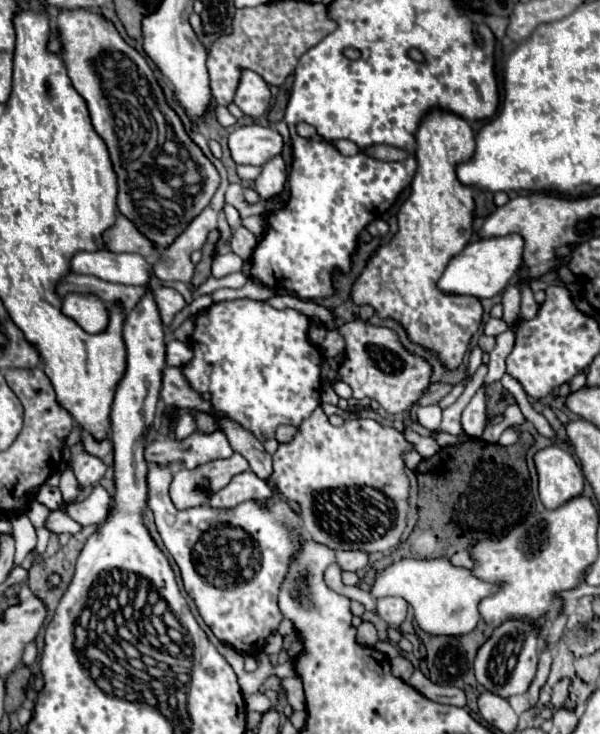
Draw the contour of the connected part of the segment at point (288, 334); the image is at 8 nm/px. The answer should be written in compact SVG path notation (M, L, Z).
M257 299L217 301L195 315L195 331L189 341L195 357L183 367L183 373L195 391L211 393L211 403L219 415L235 419L265 441L275 435L279 425L297 427L321 405L323 351L311 343L309 327L311 319L297 309L275 309Z

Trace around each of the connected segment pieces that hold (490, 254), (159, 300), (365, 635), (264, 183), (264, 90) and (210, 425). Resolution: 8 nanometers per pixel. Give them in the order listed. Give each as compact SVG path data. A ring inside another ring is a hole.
M511 233L505 237L489 237L469 243L455 259L449 261L443 277L437 281L437 287L447 293L459 293L459 295L475 295L479 299L493 297L501 293L509 281L517 275L521 267L525 241L521 235Z
M153 285L153 297L155 297L155 303L159 307L163 325L169 327L173 323L175 313L185 307L185 297L177 289L163 287L163 285L157 285L157 287Z
M363 621L359 627L357 627L357 641L359 643L363 643L363 645L375 645L377 643L377 629L375 629L375 625L373 623L369 623L369 621Z
M275 157L263 165L261 175L255 179L255 187L261 199L269 201L285 191L287 183L287 167L283 157Z
M243 71L233 101L247 117L257 119L267 111L271 101L271 91L261 75L257 75L255 71Z
M195 413L195 417L197 417L197 429L199 429L199 431L203 431L203 433L209 433L209 431L215 431L215 429L219 429L219 427L215 425L213 417L209 417L209 415L205 415L205 413Z

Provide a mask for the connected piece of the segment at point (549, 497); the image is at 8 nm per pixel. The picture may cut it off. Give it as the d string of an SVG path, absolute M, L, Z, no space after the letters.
M551 445L533 457L539 475L539 497L547 509L557 509L583 493L583 473L577 459L563 447Z

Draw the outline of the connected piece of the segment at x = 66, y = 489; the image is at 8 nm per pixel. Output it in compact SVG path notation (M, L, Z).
M65 469L65 471L61 473L61 483L59 483L59 489L61 489L61 493L63 493L63 501L65 501L65 503L75 501L75 499L79 497L81 487L79 487L79 483L77 483L75 475L71 473L71 469Z

